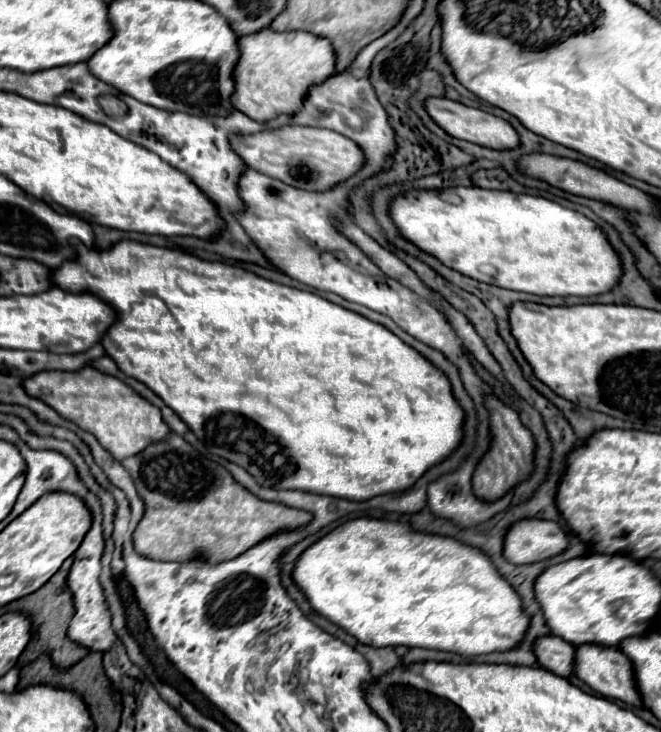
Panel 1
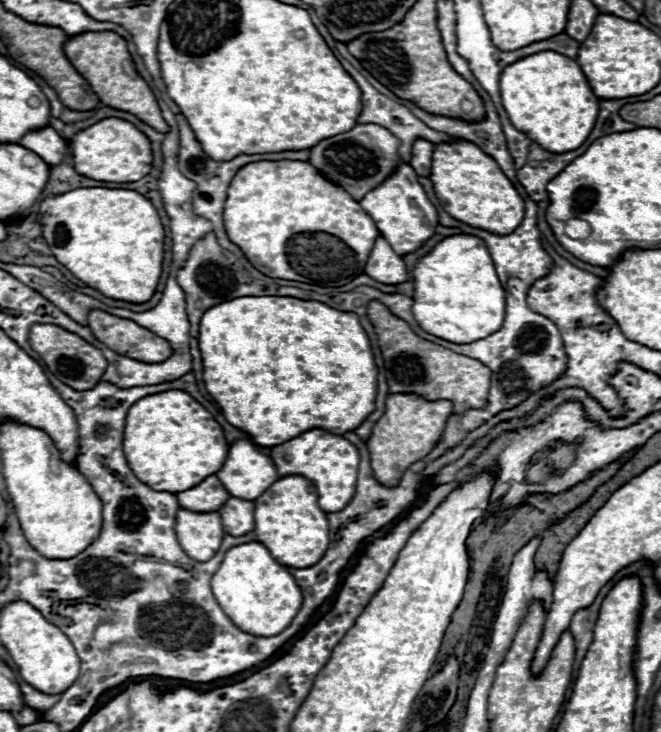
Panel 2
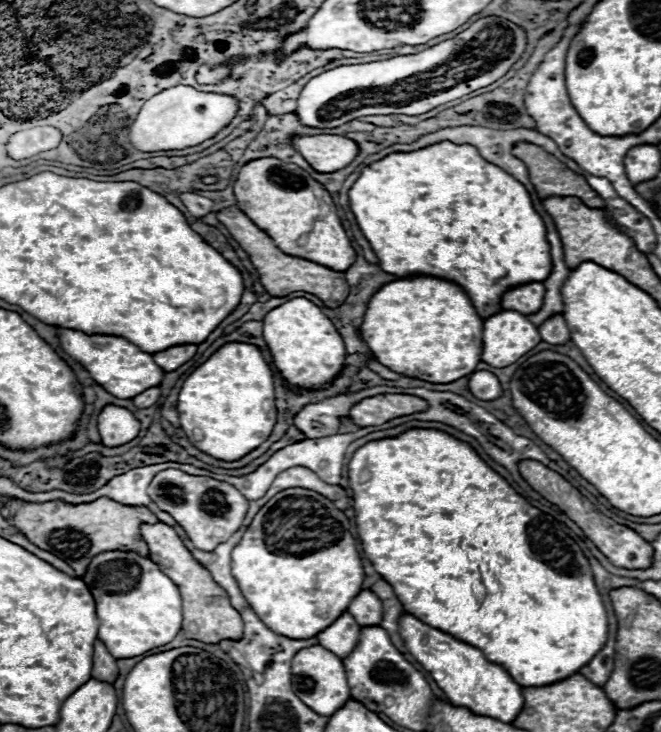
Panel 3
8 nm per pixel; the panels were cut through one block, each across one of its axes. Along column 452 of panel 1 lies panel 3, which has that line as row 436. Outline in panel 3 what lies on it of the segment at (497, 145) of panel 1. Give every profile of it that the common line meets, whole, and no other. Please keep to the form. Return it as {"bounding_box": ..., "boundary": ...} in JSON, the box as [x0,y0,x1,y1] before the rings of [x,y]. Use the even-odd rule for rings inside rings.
{"bounding_box":[98,406,140,448],"boundary":[[[106,406],[98,416],[98,432],[100,432],[102,444],[108,448],[114,448],[134,440],[140,432],[140,422],[126,408]]]}

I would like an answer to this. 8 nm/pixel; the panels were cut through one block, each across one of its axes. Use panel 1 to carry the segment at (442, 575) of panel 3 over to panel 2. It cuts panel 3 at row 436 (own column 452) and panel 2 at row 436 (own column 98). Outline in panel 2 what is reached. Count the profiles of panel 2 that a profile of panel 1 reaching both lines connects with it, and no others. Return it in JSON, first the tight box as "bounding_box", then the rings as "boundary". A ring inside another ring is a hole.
{"bounding_box":[198,296,378,446],"boundary":[[[242,296],[206,310],[200,320],[198,342],[208,394],[220,404],[226,420],[260,446],[278,446],[314,428],[342,436],[356,430],[374,410],[378,366],[354,312],[340,312],[322,302],[288,296]]]}

